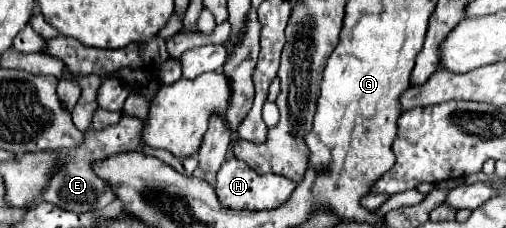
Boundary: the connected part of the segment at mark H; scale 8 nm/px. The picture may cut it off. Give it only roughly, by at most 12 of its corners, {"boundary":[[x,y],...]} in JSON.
{"boundary":[[225,161],[217,197],[225,207],[279,207],[297,187],[283,175],[259,175]]}

